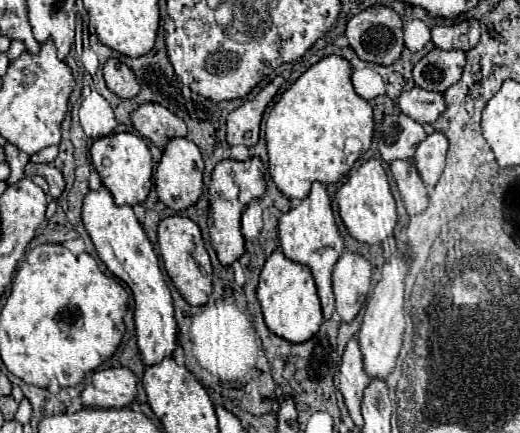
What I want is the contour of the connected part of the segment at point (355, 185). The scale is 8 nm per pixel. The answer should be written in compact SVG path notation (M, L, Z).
M371 158L371 160L363 162L349 176L349 180L337 190L335 200L337 200L337 206L339 206L339 216L341 216L347 232L353 240L365 242L365 244L381 244L393 234L393 228L395 228L395 222L397 222L395 198L391 194L387 174L385 174L379 160Z

